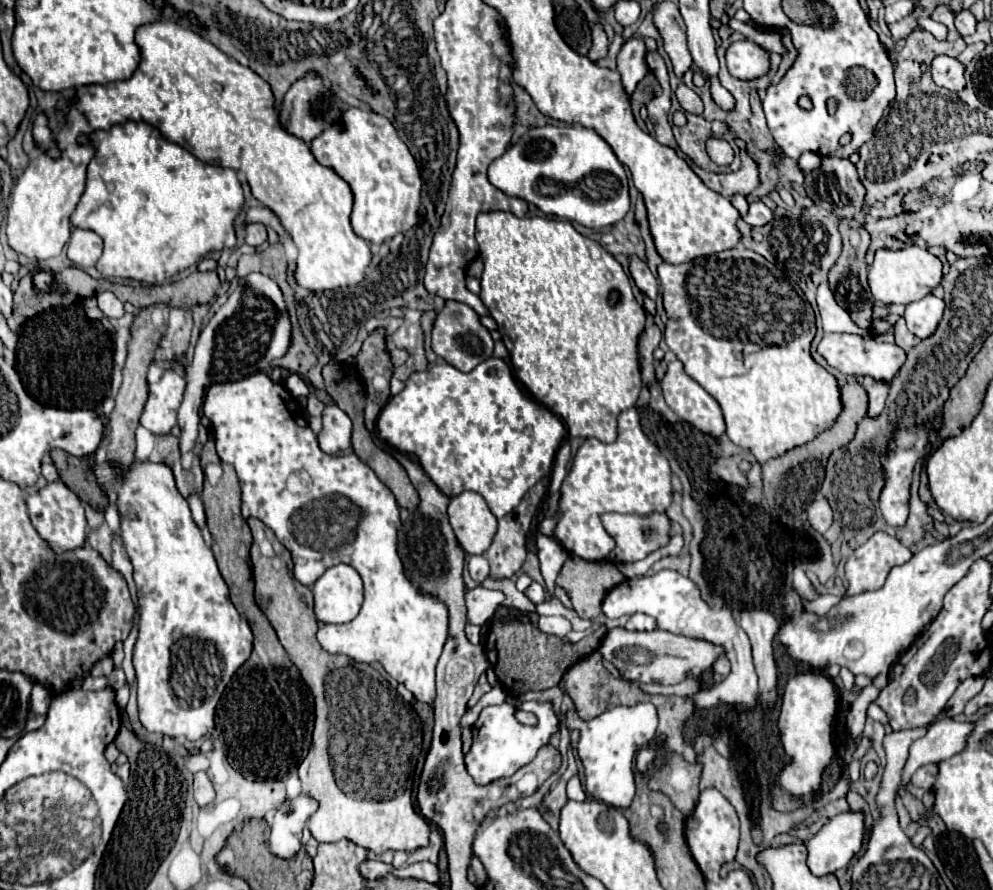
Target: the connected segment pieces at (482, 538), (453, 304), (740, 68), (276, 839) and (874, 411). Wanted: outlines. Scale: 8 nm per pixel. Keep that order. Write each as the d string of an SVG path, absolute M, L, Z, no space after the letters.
M464 492L450 500L448 506L450 524L456 532L458 544L468 554L484 554L498 528L496 516L488 510L488 504L476 492Z
M446 300L432 326L432 350L436 352L436 356L444 358L450 366L458 368L460 372L470 372L480 362L492 358L494 340L490 332L482 326L480 316L468 304L462 304L458 300Z
M750 40L732 42L724 56L728 72L738 80L756 80L770 70L770 54Z
M300 794L294 800L284 802L270 820L270 850L274 856L288 860L302 848L302 830L306 820L316 810L316 800Z
M866 376L866 378L862 380L862 386L864 386L866 392L868 392L868 416L870 416L870 418L876 418L876 416L884 410L884 402L886 402L890 384L886 384L886 382L876 382L876 380L872 380L872 378Z

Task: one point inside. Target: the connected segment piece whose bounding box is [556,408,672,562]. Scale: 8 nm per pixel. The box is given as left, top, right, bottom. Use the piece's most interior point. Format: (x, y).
(631, 476)

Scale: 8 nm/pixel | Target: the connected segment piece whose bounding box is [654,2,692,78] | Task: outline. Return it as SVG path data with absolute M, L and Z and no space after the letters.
M658 2L654 6L654 26L662 36L664 50L674 66L674 74L682 78L682 74L692 66L692 56L686 48L684 20L678 6L674 2Z

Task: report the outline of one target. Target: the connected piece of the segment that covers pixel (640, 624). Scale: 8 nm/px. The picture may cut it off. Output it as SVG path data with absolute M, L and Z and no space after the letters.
M632 614L624 628L626 630L654 630L656 622L652 622L652 618L648 618L646 614Z

